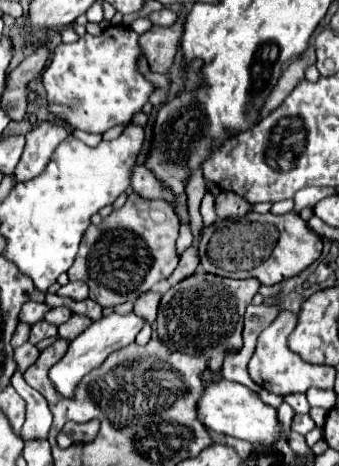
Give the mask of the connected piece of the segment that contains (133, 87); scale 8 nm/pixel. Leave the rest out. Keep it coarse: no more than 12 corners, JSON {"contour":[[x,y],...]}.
{"contour":[[131,27],[61,43],[43,85],[71,129],[131,123],[155,85]]}

